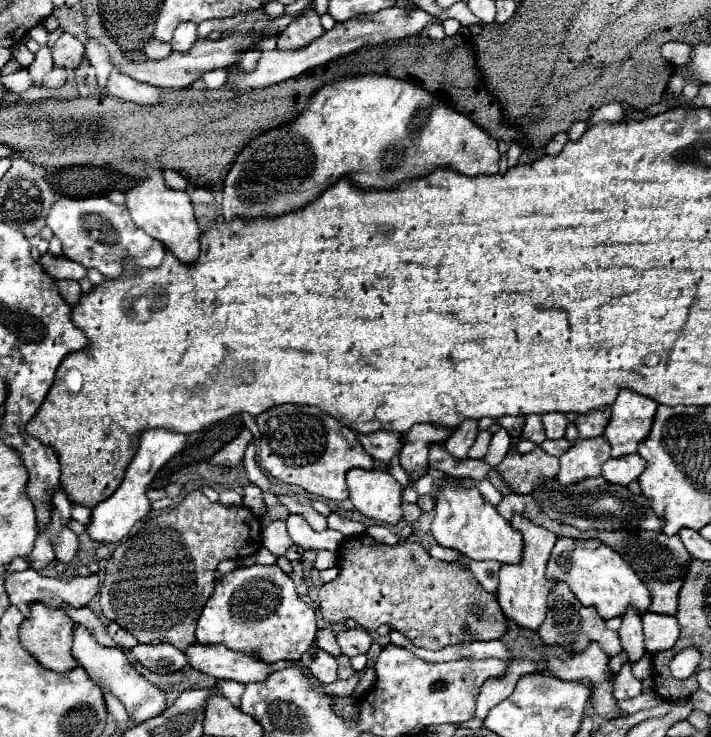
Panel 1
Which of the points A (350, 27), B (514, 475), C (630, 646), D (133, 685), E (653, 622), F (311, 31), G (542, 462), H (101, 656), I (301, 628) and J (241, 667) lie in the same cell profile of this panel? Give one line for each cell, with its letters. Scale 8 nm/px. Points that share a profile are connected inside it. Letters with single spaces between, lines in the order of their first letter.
A
B G
C
D H
E
F
I
J

